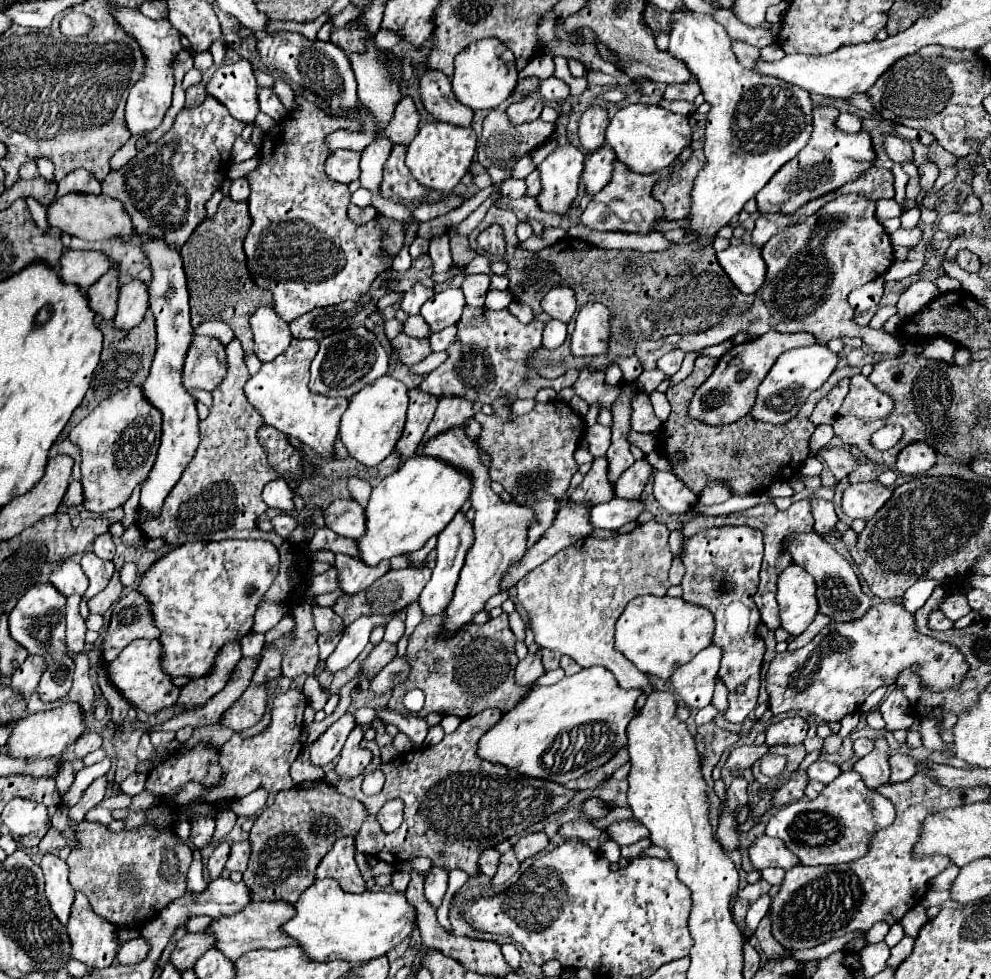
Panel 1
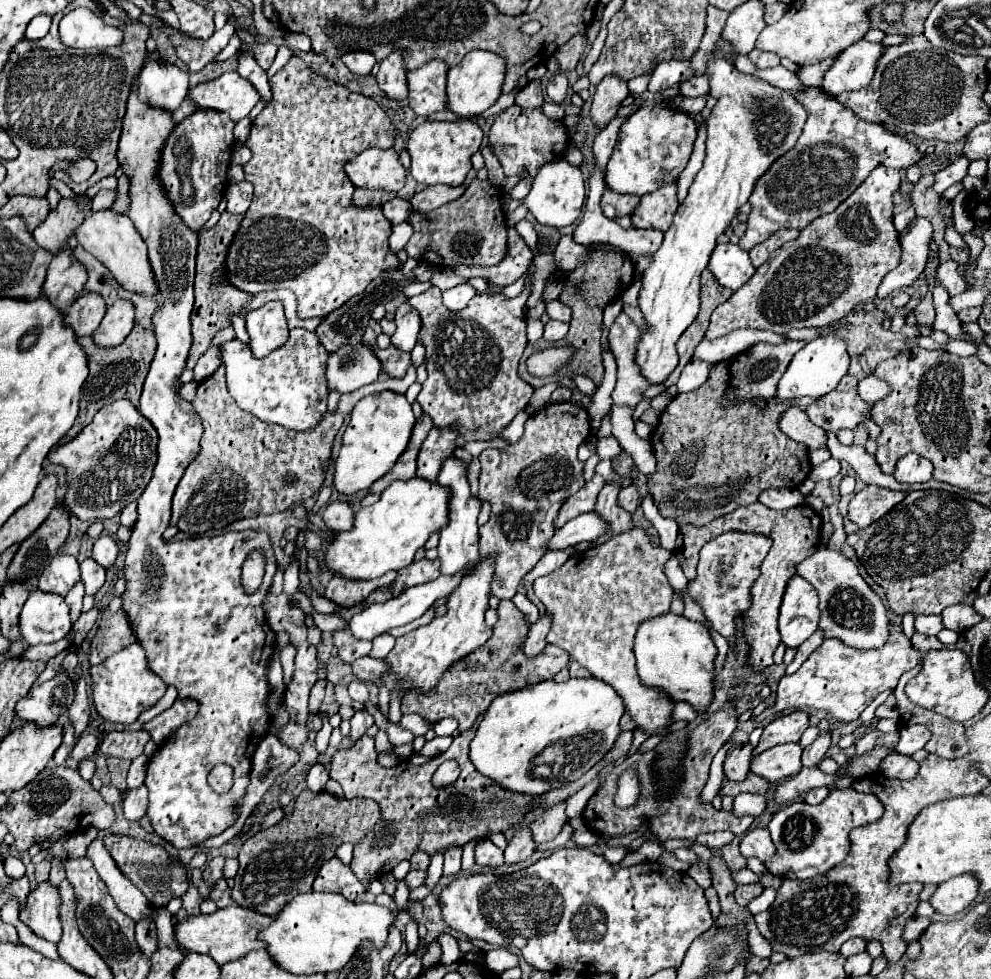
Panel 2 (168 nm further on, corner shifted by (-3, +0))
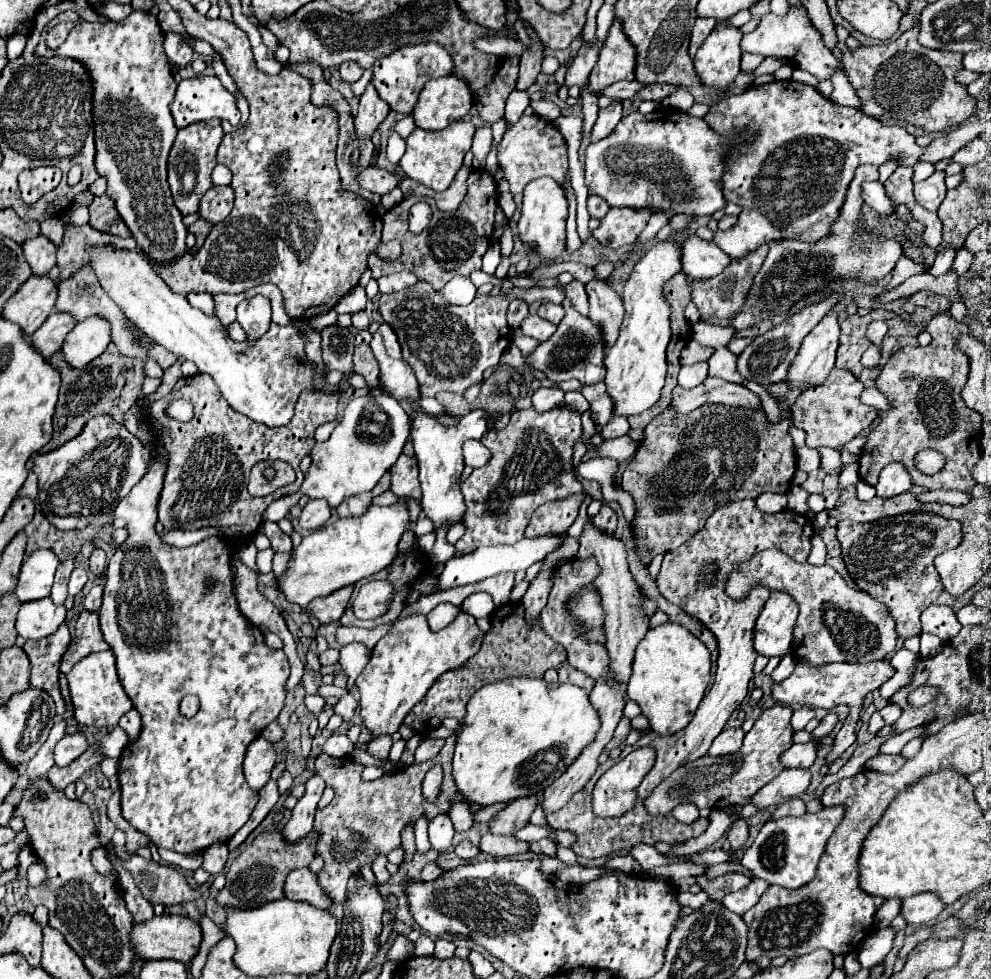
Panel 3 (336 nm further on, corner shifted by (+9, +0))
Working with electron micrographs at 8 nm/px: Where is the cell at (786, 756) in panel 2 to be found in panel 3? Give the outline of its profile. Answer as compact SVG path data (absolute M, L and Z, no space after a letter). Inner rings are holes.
M814 743L806 745L792 745L788 751L782 753L780 761L784 767L812 767L816 761L818 747Z

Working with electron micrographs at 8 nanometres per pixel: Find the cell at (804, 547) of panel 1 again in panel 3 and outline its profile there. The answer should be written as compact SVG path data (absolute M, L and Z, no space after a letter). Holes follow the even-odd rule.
M766 549L752 555L748 561L742 561L726 579L726 593L740 601L746 599L750 589L762 585L770 591L788 593L800 607L792 655L798 663L808 663L812 667L822 667L828 663L870 663L882 661L896 651L898 633L894 619L884 603L860 593L844 583L844 579L828 565L814 567L810 563L798 563L792 557L784 555L780 549Z

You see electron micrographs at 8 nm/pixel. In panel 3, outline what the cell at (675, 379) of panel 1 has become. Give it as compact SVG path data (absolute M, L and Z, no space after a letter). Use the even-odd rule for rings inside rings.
M613 416L600 432L605 441L626 435L630 430L628 419L622 416Z

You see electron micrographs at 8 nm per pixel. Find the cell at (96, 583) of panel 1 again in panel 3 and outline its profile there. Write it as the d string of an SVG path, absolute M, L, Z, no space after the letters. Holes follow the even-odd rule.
M82 567L74 569L74 571L72 571L72 577L70 577L70 583L68 583L68 593L70 593L72 597L78 595L78 593L82 591L82 587L86 585L86 581L88 581L86 569L82 569Z

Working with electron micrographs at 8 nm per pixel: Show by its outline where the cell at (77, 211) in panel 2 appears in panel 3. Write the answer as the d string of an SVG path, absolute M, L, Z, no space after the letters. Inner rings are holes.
M44 235L26 241L22 249L24 249L26 263L30 265L34 275L46 275L56 265L56 247Z

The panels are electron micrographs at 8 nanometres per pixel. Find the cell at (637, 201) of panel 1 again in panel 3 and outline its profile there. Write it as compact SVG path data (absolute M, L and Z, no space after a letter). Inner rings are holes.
M588 197L588 211L590 211L590 217L592 219L602 219L606 213L608 213L608 203L600 197Z

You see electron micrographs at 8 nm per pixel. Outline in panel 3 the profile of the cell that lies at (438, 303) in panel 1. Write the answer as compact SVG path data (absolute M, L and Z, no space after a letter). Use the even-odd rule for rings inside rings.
M454 277L446 283L442 295L452 305L468 305L476 297L476 287L472 285L470 277Z

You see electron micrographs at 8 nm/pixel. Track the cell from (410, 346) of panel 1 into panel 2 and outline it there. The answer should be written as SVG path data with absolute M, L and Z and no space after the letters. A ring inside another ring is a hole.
M390 345L388 349L378 349L376 347L376 357L380 357L382 369L390 375L390 377L402 377L404 371L408 369L410 361L410 353L404 353L402 349Z

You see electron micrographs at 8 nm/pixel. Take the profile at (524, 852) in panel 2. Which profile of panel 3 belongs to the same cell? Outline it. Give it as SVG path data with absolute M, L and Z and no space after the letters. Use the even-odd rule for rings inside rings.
M520 797L520 801L508 803L492 821L488 821L490 833L514 835L518 829L526 827L532 811L536 809L536 797Z

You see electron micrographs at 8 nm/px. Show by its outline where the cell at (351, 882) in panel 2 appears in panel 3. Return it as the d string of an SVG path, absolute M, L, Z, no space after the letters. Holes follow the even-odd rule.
M308 867L296 869L286 877L284 897L292 901L304 901L304 903L316 905L318 909L330 909L332 905L332 901L324 897L324 891L320 889L320 885L316 885L316 873L312 873Z

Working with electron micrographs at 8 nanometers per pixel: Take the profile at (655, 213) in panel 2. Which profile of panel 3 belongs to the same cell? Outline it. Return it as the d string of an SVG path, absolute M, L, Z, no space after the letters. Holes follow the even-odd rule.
M610 209L600 221L600 227L592 231L592 235L610 249L628 247L642 233L650 215L652 213L648 211L636 213L632 209Z

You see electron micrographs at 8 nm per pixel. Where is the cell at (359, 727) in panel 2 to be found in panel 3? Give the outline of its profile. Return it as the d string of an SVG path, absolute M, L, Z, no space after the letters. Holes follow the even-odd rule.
M346 693L346 695L340 697L340 701L334 705L334 711L336 711L338 715L342 715L344 721L348 721L348 719L352 719L356 707L358 707L358 703L354 701L354 697L352 697L350 693Z

